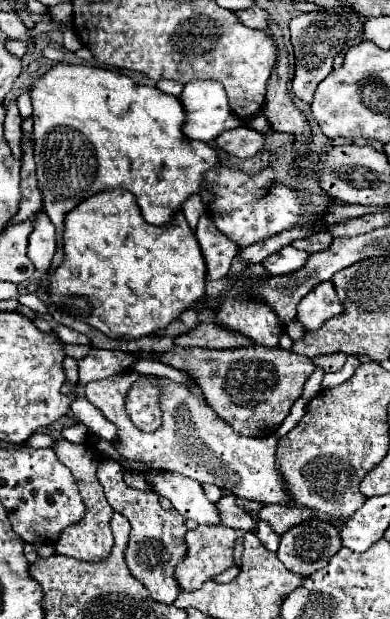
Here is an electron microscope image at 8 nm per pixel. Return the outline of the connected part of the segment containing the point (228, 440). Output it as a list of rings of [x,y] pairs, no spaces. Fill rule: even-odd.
[[[125,372],[113,378],[95,380],[85,386],[85,398],[97,406],[107,420],[111,420],[119,432],[113,442],[101,440],[95,434],[87,438],[87,444],[101,456],[113,458],[123,464],[125,470],[165,470],[165,472],[179,472],[189,476],[201,484],[209,482],[219,486],[221,490],[229,490],[243,500],[257,500],[263,504],[287,504],[289,496],[285,494],[285,484],[275,468],[275,448],[277,436],[241,436],[229,430],[229,426],[215,416],[215,412],[201,402],[195,394],[191,394],[185,386],[175,384],[167,378],[163,382],[161,394],[161,410],[163,410],[163,426],[157,432],[141,432],[133,426],[127,418],[123,402],[129,386],[137,380],[137,374]]]

